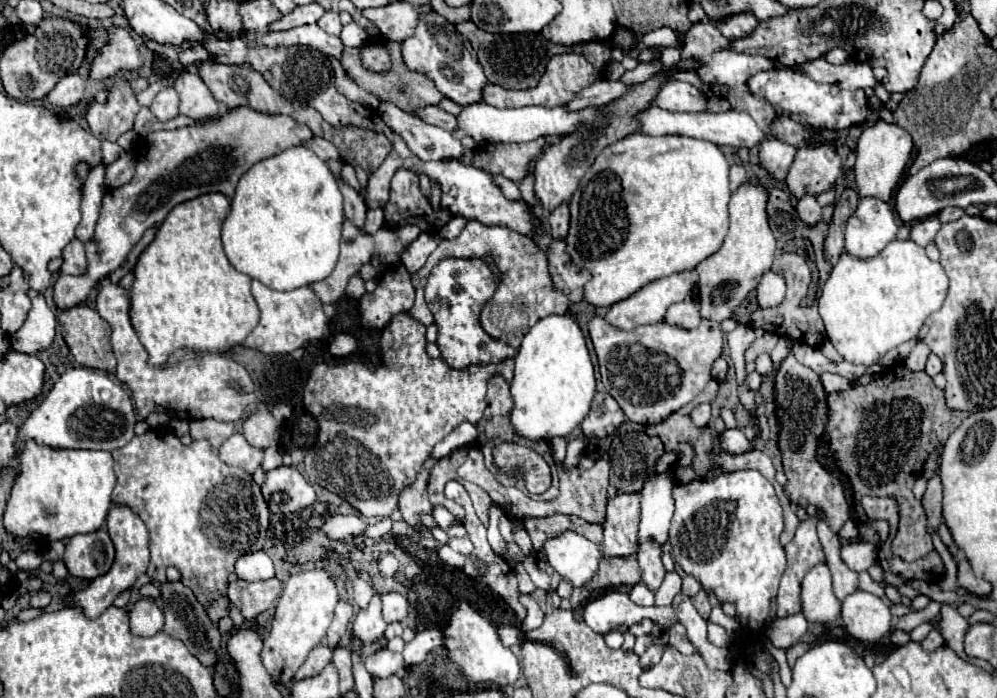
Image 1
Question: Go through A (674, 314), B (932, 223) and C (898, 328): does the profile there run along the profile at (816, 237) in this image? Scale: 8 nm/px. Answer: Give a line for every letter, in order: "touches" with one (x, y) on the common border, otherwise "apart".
A: apart
B: apart
C: touches (828, 275)

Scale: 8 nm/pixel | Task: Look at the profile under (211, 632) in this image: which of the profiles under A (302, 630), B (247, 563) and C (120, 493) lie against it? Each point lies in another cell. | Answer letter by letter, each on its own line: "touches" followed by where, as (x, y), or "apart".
A: apart
B: apart
C: touches (206, 611)

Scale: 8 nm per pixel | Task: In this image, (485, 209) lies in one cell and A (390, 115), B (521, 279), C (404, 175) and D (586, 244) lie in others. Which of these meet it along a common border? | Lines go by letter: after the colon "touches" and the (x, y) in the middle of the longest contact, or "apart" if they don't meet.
A: touches (411, 150)
B: touches (501, 225)
C: touches (391, 180)
D: apart

